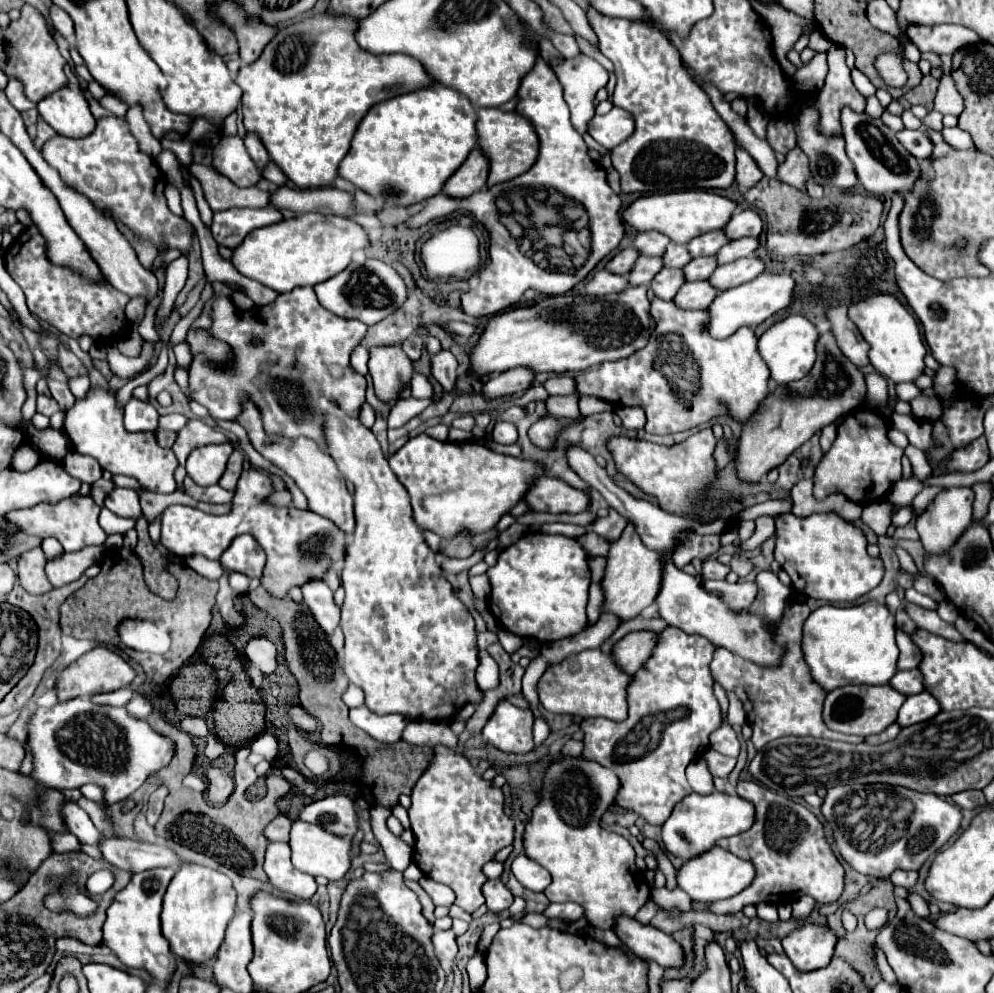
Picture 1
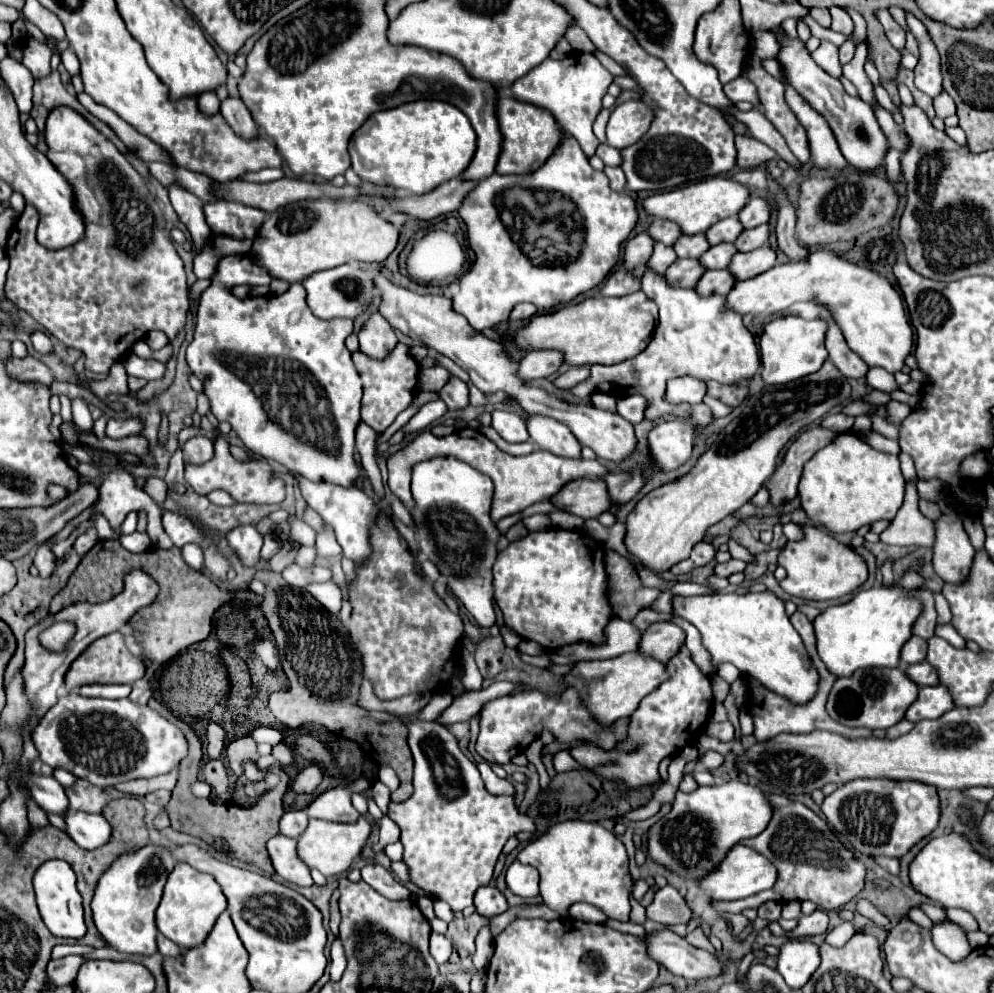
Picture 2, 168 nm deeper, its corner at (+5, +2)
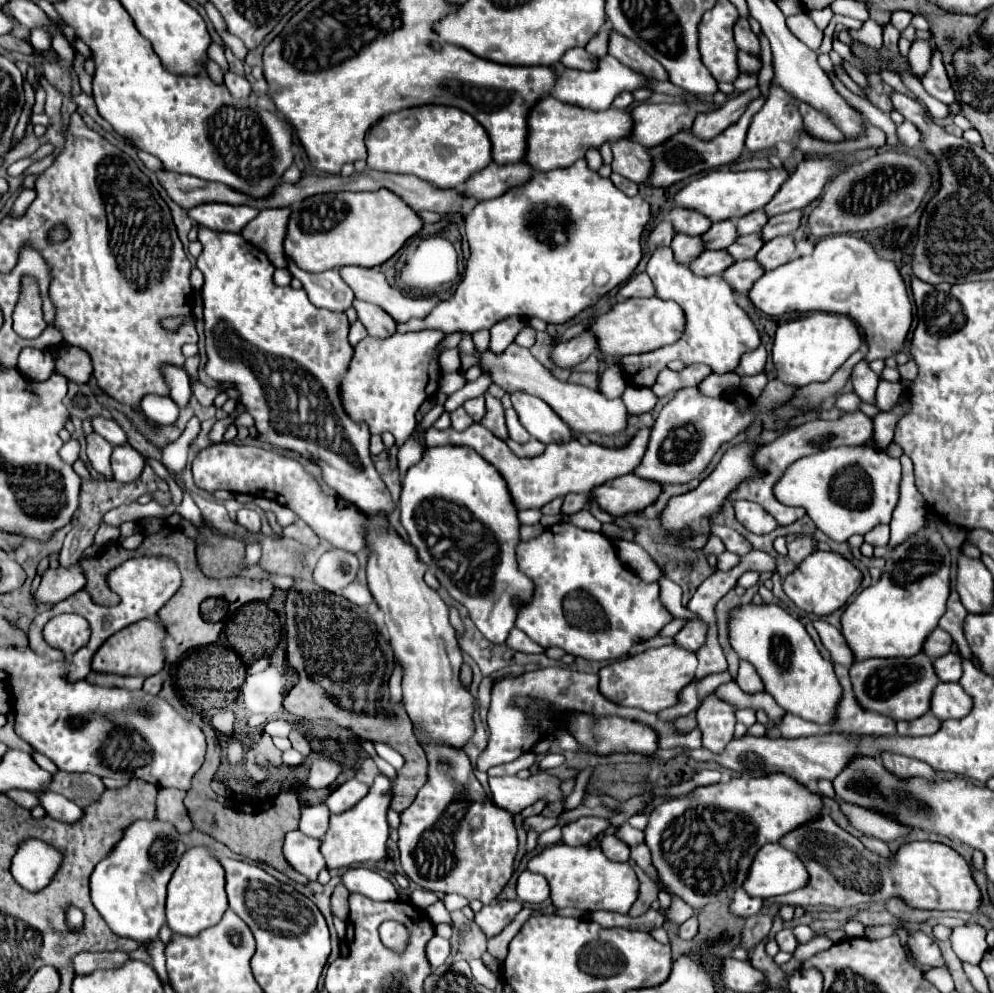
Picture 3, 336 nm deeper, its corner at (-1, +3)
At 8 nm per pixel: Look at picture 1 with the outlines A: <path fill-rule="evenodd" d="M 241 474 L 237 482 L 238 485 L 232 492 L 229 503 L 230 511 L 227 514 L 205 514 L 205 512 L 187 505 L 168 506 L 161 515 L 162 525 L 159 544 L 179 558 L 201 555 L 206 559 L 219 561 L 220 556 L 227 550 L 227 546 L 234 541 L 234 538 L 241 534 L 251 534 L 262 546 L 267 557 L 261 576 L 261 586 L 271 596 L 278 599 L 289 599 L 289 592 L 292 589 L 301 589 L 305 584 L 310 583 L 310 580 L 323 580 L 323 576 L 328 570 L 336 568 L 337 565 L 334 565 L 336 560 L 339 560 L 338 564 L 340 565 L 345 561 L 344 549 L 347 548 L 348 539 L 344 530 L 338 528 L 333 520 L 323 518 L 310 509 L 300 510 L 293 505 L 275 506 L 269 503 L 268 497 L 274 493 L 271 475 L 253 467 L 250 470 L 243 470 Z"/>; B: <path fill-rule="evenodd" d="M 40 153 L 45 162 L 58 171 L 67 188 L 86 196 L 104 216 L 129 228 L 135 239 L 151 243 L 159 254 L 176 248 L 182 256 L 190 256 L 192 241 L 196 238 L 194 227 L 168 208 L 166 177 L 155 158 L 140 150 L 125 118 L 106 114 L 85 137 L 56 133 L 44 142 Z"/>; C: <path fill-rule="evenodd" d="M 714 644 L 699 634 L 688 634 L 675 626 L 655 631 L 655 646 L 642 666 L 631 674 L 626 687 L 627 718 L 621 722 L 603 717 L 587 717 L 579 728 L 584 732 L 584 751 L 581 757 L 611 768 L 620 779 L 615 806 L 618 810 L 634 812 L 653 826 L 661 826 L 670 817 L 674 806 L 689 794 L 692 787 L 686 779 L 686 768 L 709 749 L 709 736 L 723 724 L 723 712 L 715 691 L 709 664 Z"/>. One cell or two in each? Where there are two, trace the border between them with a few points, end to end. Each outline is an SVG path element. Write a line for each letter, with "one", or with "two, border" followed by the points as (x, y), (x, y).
A: one
B: one
C: one

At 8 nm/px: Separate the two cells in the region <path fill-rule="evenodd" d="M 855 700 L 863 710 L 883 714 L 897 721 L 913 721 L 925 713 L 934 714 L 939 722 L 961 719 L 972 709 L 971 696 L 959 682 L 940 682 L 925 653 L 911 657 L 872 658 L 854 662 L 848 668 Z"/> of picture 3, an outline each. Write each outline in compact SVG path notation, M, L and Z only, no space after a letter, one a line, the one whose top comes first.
M925 653L911 657L872 658L854 662L848 668L855 700L863 710L883 714L897 721L913 721L929 712L931 696L940 683Z
M940 682L935 686L929 712L939 718L939 722L959 720L971 712L971 709L971 696L963 690L959 682Z

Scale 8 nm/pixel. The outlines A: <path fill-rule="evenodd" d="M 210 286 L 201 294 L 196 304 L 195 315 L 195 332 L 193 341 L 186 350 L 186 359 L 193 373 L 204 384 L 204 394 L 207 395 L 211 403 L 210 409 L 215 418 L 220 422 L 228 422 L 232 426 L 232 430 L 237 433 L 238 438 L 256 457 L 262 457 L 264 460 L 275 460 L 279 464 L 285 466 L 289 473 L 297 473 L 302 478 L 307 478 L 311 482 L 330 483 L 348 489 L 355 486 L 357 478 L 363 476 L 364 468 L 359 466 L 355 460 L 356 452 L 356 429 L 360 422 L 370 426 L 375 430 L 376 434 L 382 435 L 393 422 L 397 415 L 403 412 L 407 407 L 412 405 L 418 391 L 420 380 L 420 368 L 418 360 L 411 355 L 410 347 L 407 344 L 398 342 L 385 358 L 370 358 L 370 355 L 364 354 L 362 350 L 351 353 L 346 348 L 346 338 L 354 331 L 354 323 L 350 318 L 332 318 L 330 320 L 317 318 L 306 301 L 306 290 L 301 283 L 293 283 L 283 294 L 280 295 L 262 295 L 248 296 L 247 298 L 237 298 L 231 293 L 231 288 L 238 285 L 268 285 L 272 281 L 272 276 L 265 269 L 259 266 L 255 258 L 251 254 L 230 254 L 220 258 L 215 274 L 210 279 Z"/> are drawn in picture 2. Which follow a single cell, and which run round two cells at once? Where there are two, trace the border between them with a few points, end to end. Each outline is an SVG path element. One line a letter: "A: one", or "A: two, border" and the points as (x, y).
A: two, border (352, 353), (351, 360), (361, 377), (361, 405), (359, 410), (361, 421)

